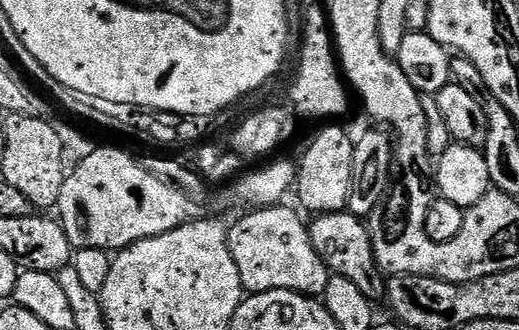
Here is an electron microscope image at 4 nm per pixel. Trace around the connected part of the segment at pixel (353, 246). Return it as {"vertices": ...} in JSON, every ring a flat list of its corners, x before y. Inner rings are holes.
{"vertices":[[336,211,330,215,317,215,314,223,308,224,309,236,313,247,319,253,319,257,333,275,346,275,370,301,382,298,387,283,383,278,381,266,375,261,373,252,373,239,369,236,368,226,358,216,345,211]]}

